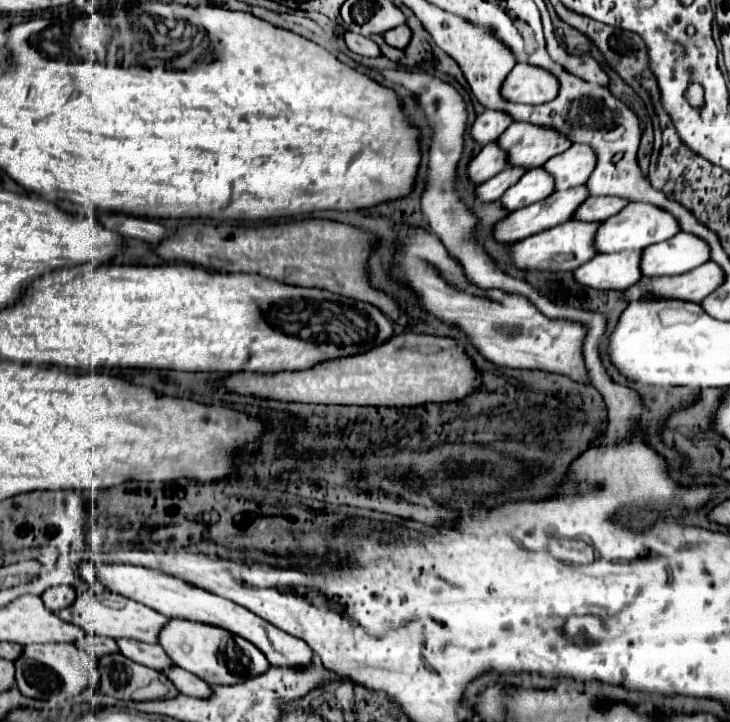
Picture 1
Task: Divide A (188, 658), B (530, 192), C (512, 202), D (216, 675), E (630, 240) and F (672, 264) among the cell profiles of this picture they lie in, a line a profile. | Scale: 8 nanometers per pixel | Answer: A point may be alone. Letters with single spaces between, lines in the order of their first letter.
A D
B C
E
F

